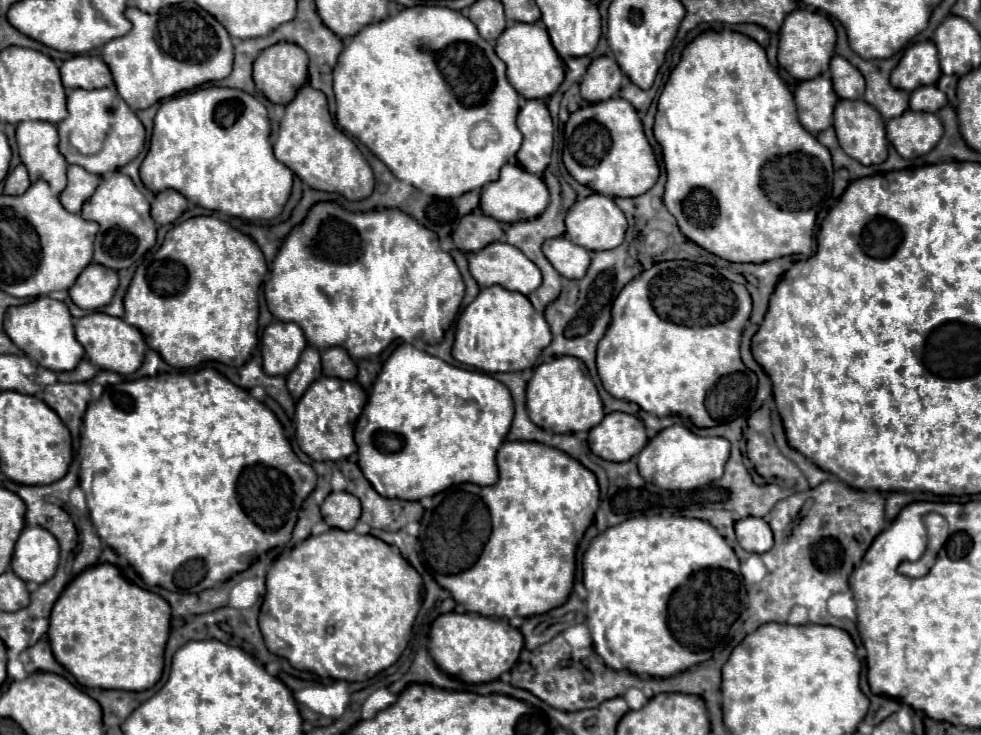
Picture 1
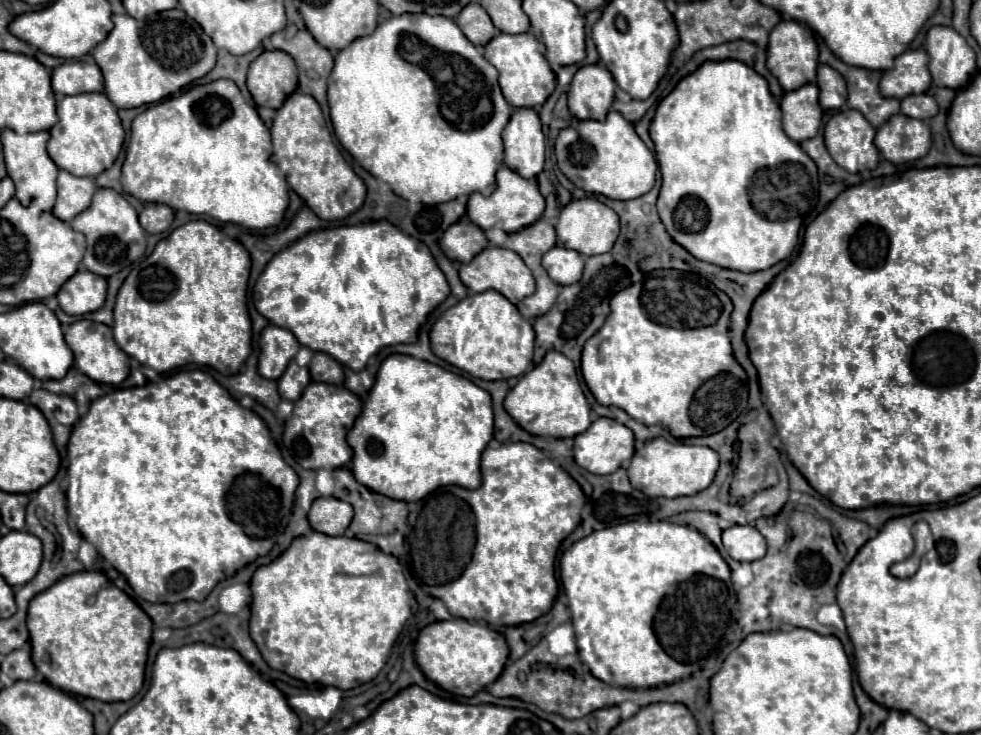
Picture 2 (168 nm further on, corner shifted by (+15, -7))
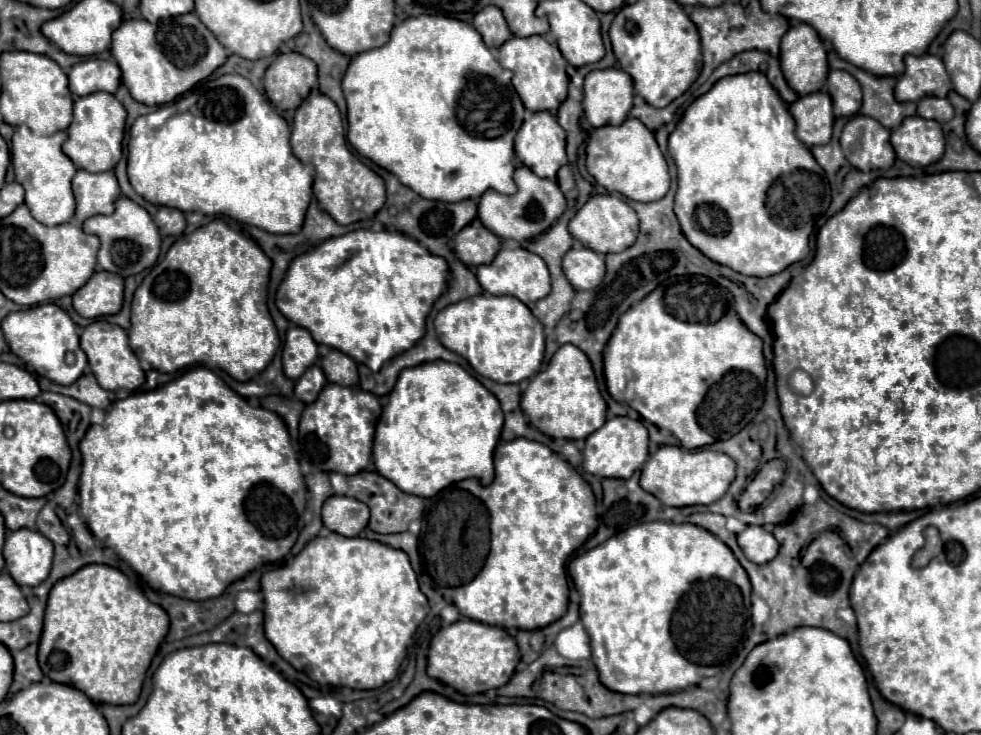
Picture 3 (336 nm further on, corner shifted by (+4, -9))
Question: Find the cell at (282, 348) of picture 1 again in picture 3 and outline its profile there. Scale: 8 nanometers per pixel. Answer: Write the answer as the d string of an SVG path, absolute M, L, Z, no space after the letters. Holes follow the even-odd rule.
M290 327L286 331L286 341L282 349L284 375L288 379L298 379L312 363L318 359L318 345L302 327Z

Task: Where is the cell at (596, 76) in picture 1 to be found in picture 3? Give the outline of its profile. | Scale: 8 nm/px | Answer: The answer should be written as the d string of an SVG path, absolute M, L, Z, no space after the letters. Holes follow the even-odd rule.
M618 67L590 71L584 79L584 119L590 127L620 125L632 109L632 79Z

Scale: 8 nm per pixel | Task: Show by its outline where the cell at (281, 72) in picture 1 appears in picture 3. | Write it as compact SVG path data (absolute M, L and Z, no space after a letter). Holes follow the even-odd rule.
M278 53L264 75L264 89L270 103L288 111L302 103L302 99L316 85L316 63L300 53Z

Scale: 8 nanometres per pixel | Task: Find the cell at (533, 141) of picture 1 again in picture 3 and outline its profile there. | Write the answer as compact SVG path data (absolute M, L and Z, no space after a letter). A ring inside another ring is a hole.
M550 111L534 113L514 137L514 151L520 163L546 179L556 179L556 171L566 165L564 145L566 133Z

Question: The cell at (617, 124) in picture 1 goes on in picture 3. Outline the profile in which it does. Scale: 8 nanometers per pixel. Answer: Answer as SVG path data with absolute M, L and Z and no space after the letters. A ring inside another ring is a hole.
M628 117L618 127L608 125L590 131L586 145L586 169L598 185L608 191L618 191L632 201L658 201L670 189L668 163L654 139L654 133L634 117Z

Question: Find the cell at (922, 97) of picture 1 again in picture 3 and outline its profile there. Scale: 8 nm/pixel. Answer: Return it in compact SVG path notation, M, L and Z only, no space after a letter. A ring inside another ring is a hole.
M924 97L918 101L918 115L924 119L936 119L938 123L944 123L954 117L954 109L948 103L948 99Z

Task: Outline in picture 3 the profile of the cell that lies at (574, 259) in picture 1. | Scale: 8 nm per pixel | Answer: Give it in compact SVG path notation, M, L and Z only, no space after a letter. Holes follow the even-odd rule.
M572 247L562 259L562 269L574 289L592 289L604 279L604 257L586 247Z

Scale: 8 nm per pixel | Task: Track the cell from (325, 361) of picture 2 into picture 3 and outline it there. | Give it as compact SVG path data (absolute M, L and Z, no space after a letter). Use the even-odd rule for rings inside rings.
M330 349L322 359L320 367L330 383L338 385L358 385L358 367L356 361L344 355L342 351Z

